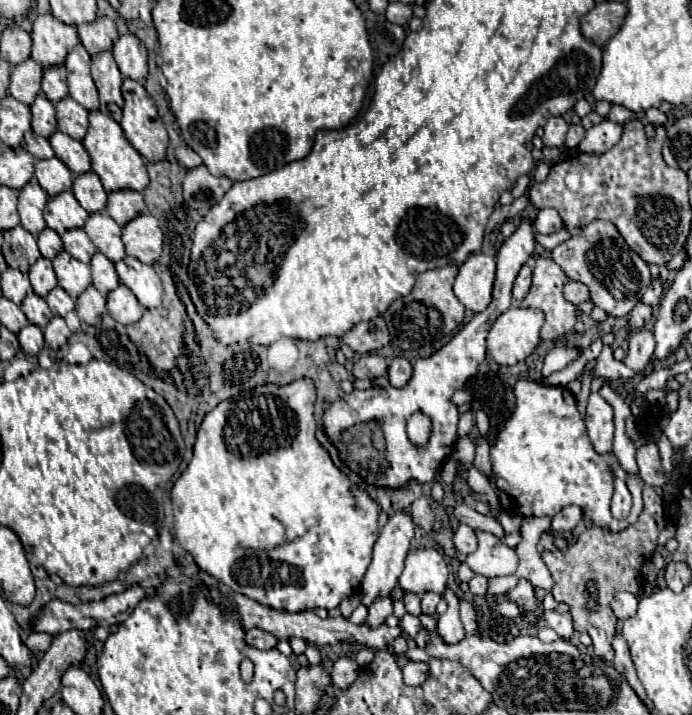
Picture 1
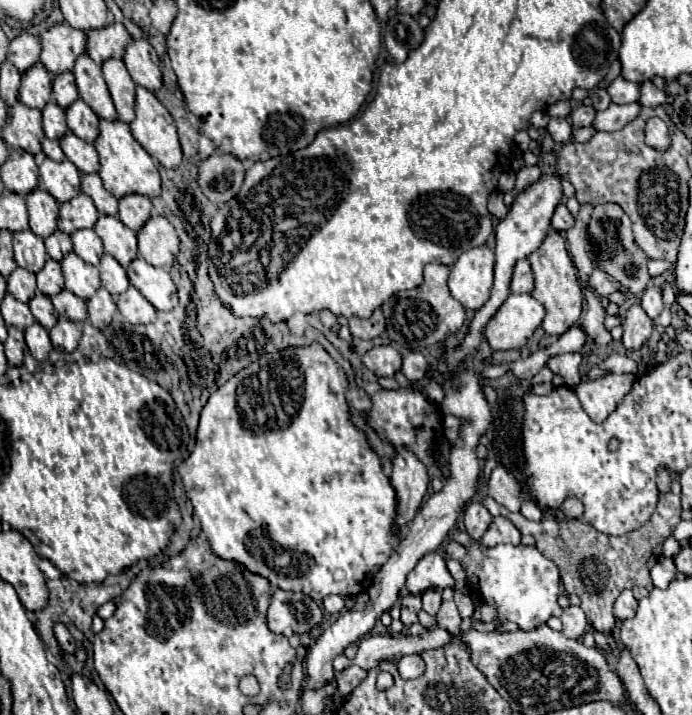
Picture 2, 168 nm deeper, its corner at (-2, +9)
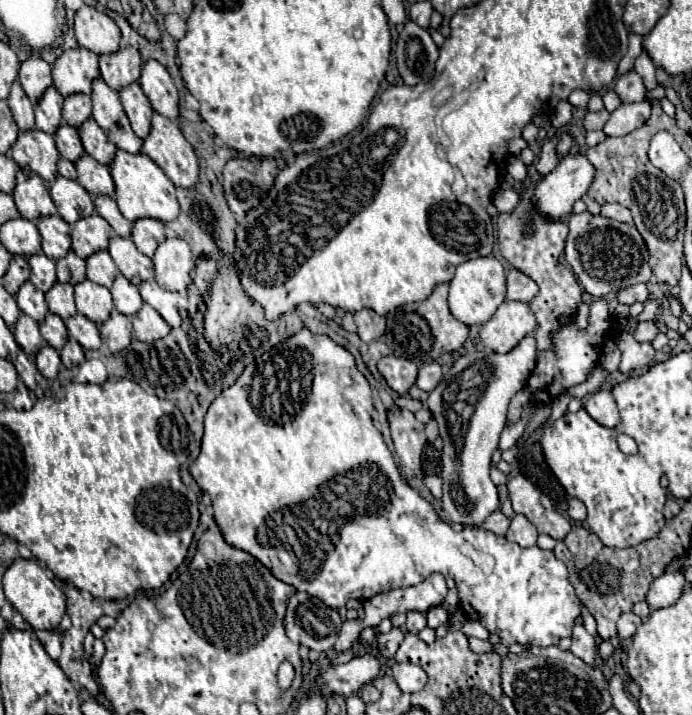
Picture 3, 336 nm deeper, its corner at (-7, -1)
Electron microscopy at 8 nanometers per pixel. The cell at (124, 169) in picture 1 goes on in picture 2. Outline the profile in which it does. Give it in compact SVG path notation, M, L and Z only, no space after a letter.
M100 120L100 136L96 140L96 150L100 154L100 178L106 186L106 190L110 190L110 194L114 194L116 198L122 198L126 194L142 194L148 198L154 198L162 192L162 182L160 182L160 172L156 162L152 160L152 156L134 140L130 126L122 120L116 122L108 122L108 120Z

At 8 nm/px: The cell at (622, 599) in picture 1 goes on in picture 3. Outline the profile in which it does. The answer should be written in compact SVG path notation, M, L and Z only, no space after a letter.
M625 612L619 622L617 622L617 630L619 630L619 638L631 638L635 634L635 630L639 628L641 618L633 612Z

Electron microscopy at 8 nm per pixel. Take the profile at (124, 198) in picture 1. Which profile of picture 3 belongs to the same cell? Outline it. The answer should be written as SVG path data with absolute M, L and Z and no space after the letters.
M139 218L133 222L131 238L139 252L143 252L145 256L153 256L157 244L165 240L165 226L155 218Z

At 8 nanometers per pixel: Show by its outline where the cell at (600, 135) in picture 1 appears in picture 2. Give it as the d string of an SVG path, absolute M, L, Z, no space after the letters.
M632 102L632 104L610 104L606 110L598 112L594 118L594 128L596 130L604 130L604 132L614 132L614 130L622 130L622 126L626 126L628 122L632 122L640 112L640 104Z

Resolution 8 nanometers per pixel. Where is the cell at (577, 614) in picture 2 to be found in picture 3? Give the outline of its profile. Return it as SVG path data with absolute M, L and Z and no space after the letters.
M575 624L573 628L573 644L571 644L571 652L585 660L587 664L595 664L595 656L597 656L597 650L595 650L595 638L583 628L583 624Z

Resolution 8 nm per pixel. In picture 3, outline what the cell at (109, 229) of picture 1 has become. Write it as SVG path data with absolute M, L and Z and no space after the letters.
M113 234L109 238L109 254L119 268L119 272L131 282L131 284L141 284L143 280L153 278L153 262L145 254L141 254L131 238L121 238Z

